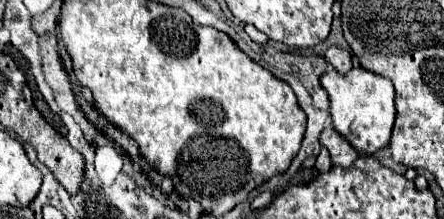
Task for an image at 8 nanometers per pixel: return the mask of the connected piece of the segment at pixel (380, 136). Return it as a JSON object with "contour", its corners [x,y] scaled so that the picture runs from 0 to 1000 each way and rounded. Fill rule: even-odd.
{"contour":[[[797,306],[779,342],[752,333],[752,315],[743,315],[721,352],[721,379],[743,443],[743,534],[752,589],[775,635],[784,635],[797,680],[806,680],[811,699],[847,699],[878,653],[892,516],[887,388],[878,361],[824,324],[820,306]]]}

